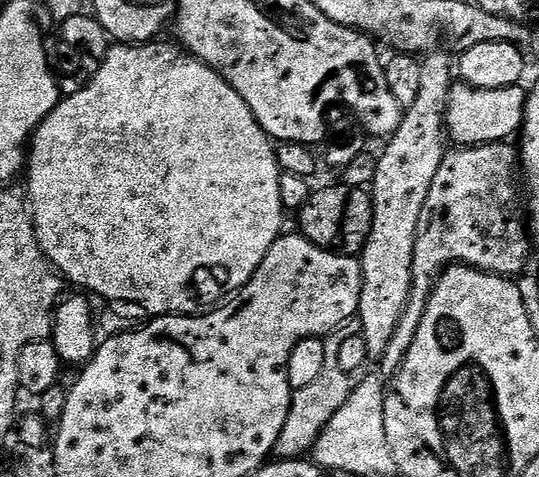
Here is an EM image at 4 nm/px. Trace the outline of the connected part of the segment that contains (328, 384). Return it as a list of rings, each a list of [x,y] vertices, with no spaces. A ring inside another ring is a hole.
[[[352,317],[323,337],[325,345],[325,365],[315,381],[309,385],[295,389],[292,394],[291,408],[287,412],[286,424],[275,443],[273,457],[275,459],[299,459],[311,451],[317,438],[320,437],[330,418],[345,405],[346,399],[354,387],[351,375],[344,372],[338,362],[338,353],[346,338],[360,335],[361,322]]]

